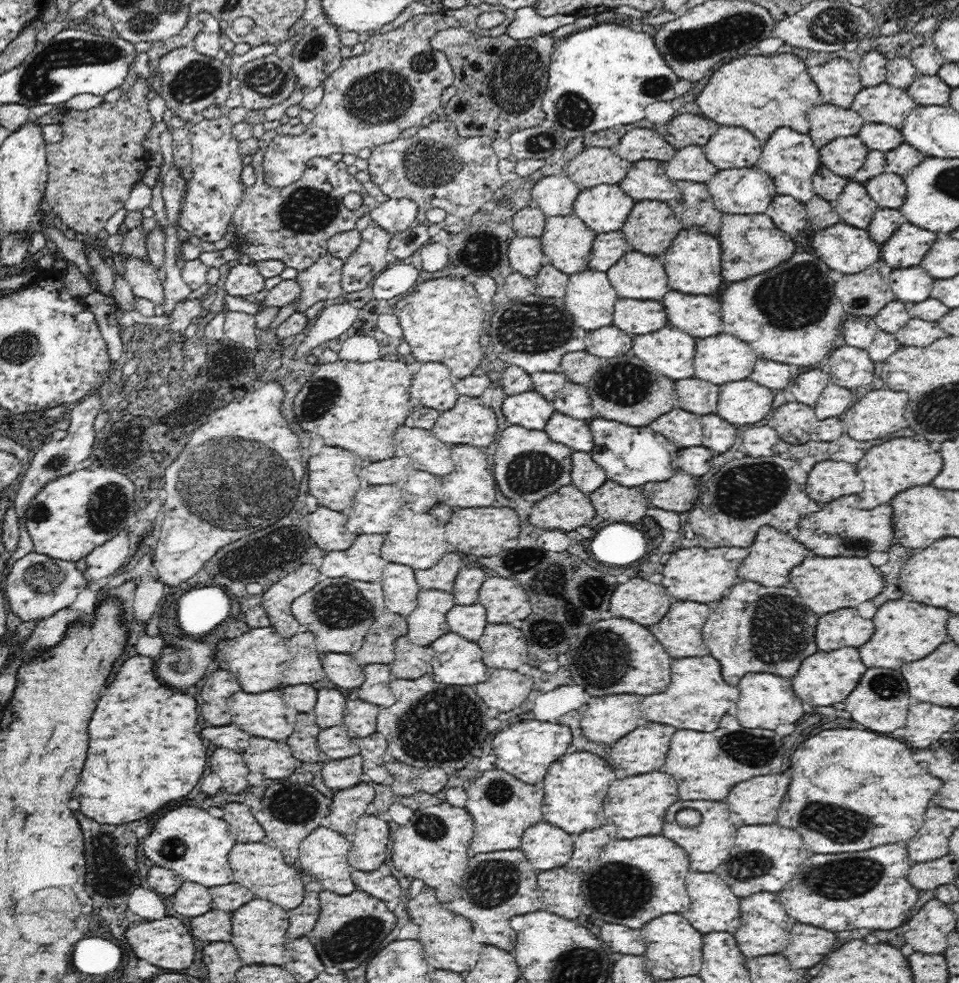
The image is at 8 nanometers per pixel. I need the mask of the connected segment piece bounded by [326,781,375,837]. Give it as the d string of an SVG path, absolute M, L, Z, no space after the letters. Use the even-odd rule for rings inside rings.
M362 781L356 786L335 791L326 818L327 825L336 832L351 837L356 823L374 800L374 788Z

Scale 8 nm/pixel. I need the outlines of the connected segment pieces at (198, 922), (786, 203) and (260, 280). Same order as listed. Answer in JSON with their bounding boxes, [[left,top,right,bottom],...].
[[188,908,232,942],[766,196,807,236],[224,263,265,297]]

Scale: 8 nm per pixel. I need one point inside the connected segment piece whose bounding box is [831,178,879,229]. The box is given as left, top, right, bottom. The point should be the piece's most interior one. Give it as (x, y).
(854, 206)

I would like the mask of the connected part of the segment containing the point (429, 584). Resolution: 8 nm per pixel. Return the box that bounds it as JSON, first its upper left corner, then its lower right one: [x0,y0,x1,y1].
[415,552,465,593]

